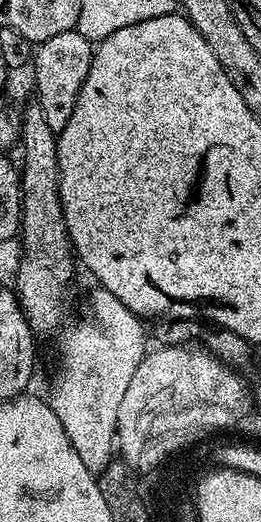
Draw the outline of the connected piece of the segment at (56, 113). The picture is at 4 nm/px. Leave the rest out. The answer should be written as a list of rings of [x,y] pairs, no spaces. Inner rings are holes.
[[[76,29],[58,32],[58,36],[50,36],[50,40],[39,43],[35,47],[36,94],[34,98],[39,102],[42,116],[46,116],[46,124],[50,124],[52,130],[58,132],[66,128],[66,120],[70,120],[70,112],[74,112],[78,92],[90,72],[93,53],[93,43],[88,41],[85,34],[79,34]]]

